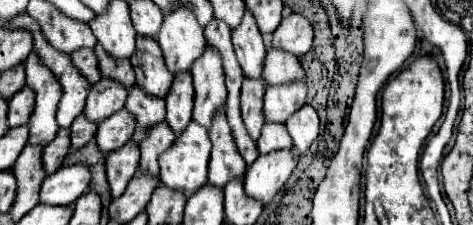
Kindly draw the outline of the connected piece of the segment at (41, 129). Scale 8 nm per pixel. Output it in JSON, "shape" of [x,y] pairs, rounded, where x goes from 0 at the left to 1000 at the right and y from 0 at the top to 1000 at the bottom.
{"shape":[[[78,231],[61,240],[61,258],[53,267],[53,302],[57,302],[57,382],[70,382],[78,418],[74,498],[61,533],[61,640],[95,649],[116,613],[125,578],[116,542],[116,498],[133,427],[133,400],[121,347],[112,347],[112,320],[87,284]]]}

